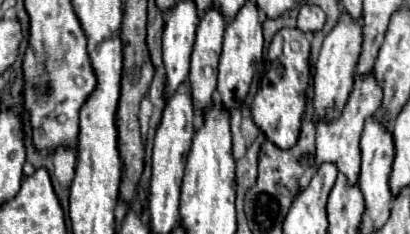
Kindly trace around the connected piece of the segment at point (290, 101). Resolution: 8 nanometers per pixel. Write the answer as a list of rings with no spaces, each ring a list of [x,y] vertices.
[[[282,29],[274,35],[268,57],[266,57],[266,73],[262,77],[260,89],[252,103],[254,123],[264,131],[264,135],[274,141],[280,149],[290,149],[296,145],[304,115],[306,87],[308,87],[308,59],[310,59],[310,41],[300,29]]]

